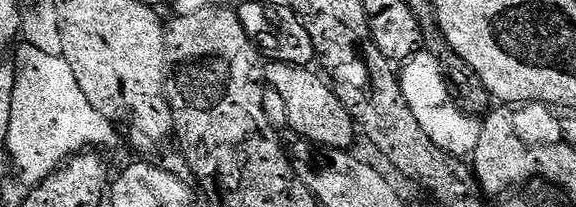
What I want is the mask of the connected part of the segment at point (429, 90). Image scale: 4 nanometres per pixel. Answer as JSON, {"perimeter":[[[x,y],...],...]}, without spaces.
{"perimeter":[[[418,50],[414,56],[410,56],[400,69],[399,79],[403,98],[407,98],[407,106],[411,106],[411,114],[419,118],[423,134],[427,134],[427,138],[431,138],[435,146],[454,154],[471,154],[475,146],[479,146],[480,123],[457,108],[442,72],[442,63],[432,53]]]}

